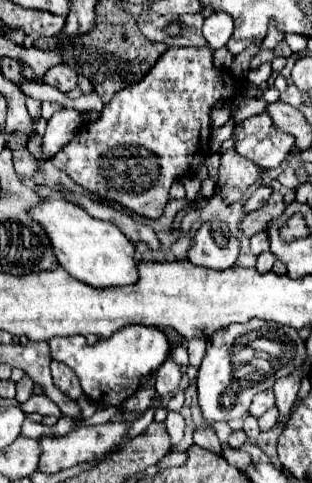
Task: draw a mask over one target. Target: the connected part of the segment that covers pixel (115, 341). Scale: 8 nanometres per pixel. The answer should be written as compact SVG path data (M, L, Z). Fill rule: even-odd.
M130 325L120 329L108 339L100 339L96 345L88 345L82 335L58 337L48 341L52 359L66 363L80 377L80 385L84 393L102 405L120 407L136 389L144 375L154 373L168 357L170 343L168 337L156 327Z

